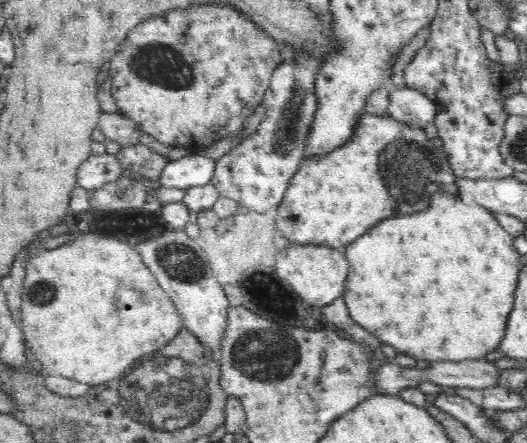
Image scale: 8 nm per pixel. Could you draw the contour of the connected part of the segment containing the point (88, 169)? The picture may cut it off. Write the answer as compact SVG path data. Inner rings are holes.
M107 153L91 154L77 168L76 174L77 187L89 192L94 192L119 178L123 178L123 167L117 160L117 156Z

